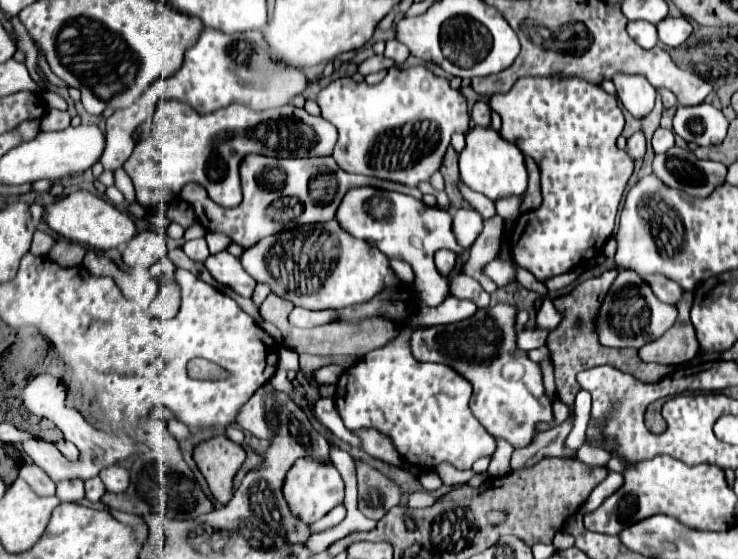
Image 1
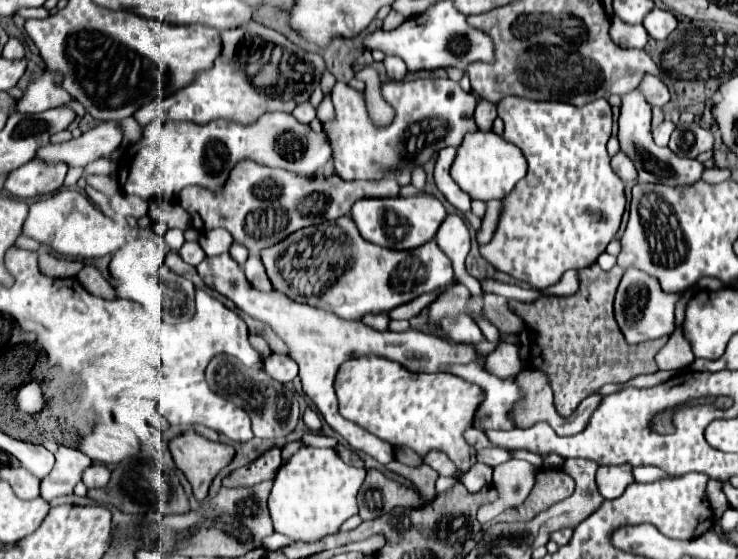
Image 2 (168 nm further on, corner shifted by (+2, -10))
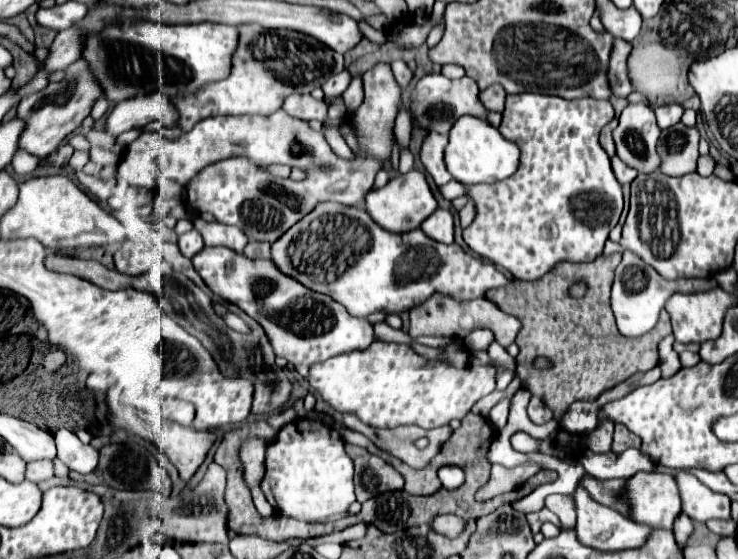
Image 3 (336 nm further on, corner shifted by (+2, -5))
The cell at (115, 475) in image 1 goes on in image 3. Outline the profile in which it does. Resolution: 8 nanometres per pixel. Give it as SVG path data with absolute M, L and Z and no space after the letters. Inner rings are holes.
M65 427L55 431L55 443L57 443L57 457L69 469L79 473L91 473L97 467L97 461L99 461L97 449L81 443L81 439L73 431Z

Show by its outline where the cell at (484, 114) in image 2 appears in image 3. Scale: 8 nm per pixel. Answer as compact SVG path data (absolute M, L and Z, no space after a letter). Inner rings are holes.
M491 85L489 89L481 91L479 97L483 101L483 105L487 107L487 111L503 111L503 105L505 105L505 89L501 89L501 85Z

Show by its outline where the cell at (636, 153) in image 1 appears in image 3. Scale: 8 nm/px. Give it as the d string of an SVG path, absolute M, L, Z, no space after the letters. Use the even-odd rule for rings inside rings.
M617 155L611 157L611 165L613 165L613 173L615 173L615 177L617 177L617 181L621 185L631 183L637 177L637 171L635 169L629 169L629 165L625 165Z

